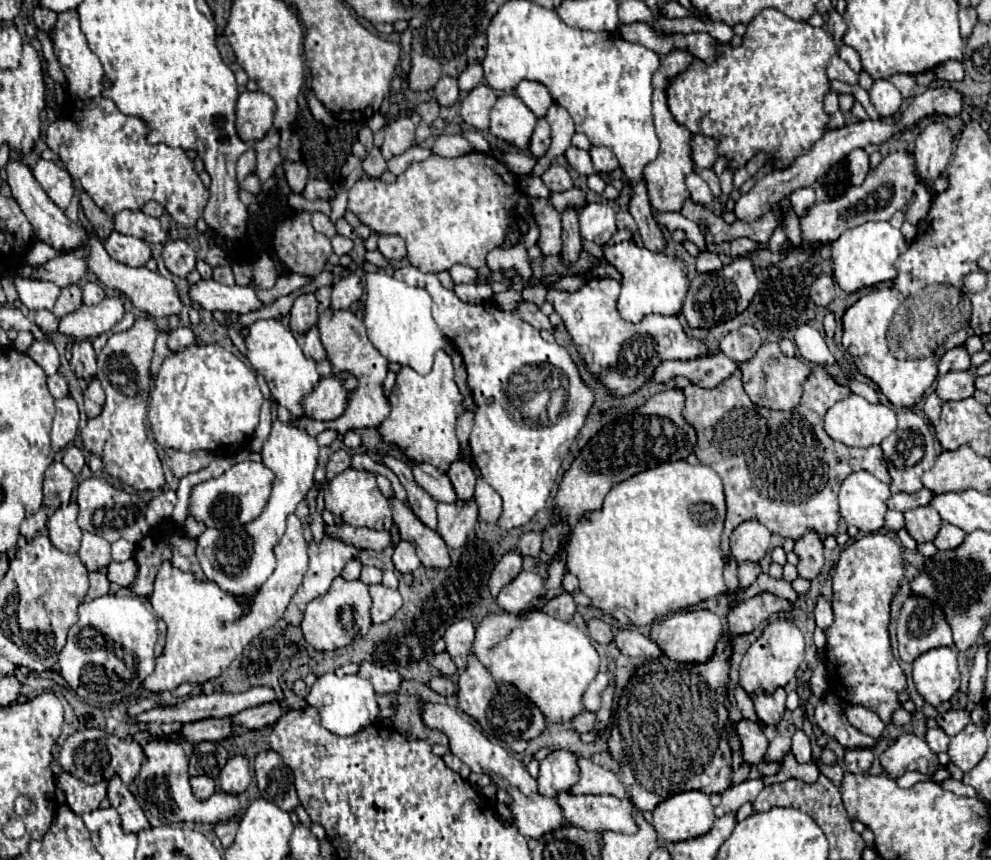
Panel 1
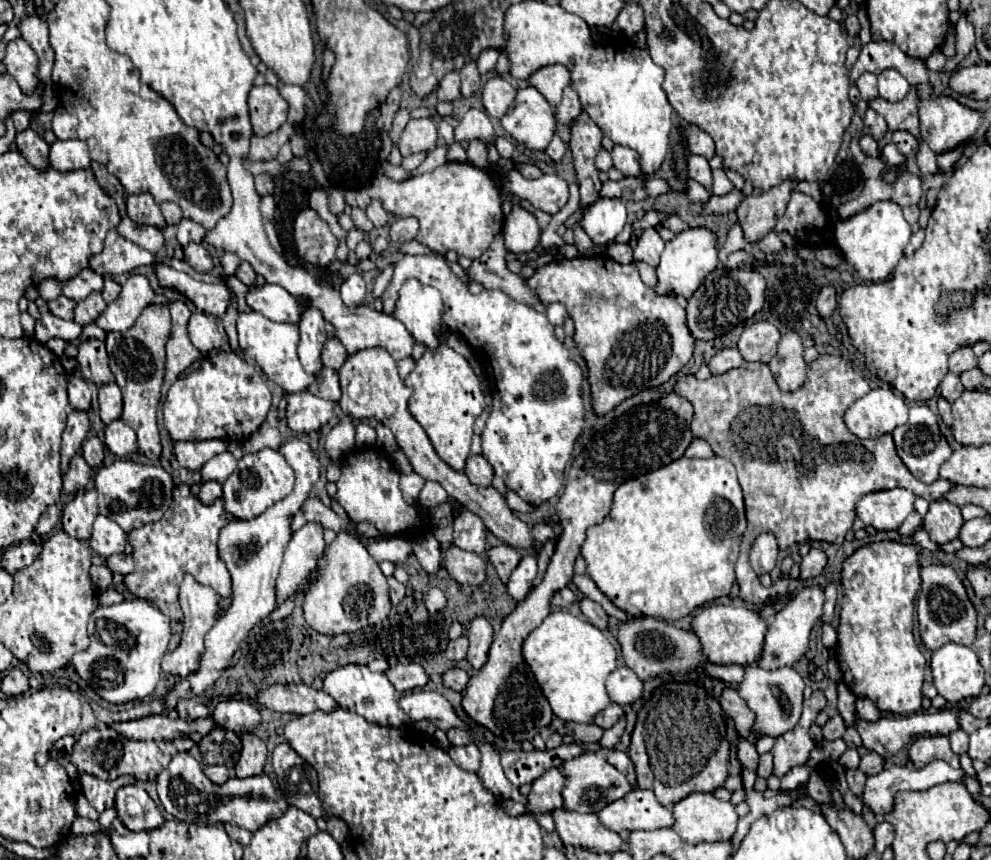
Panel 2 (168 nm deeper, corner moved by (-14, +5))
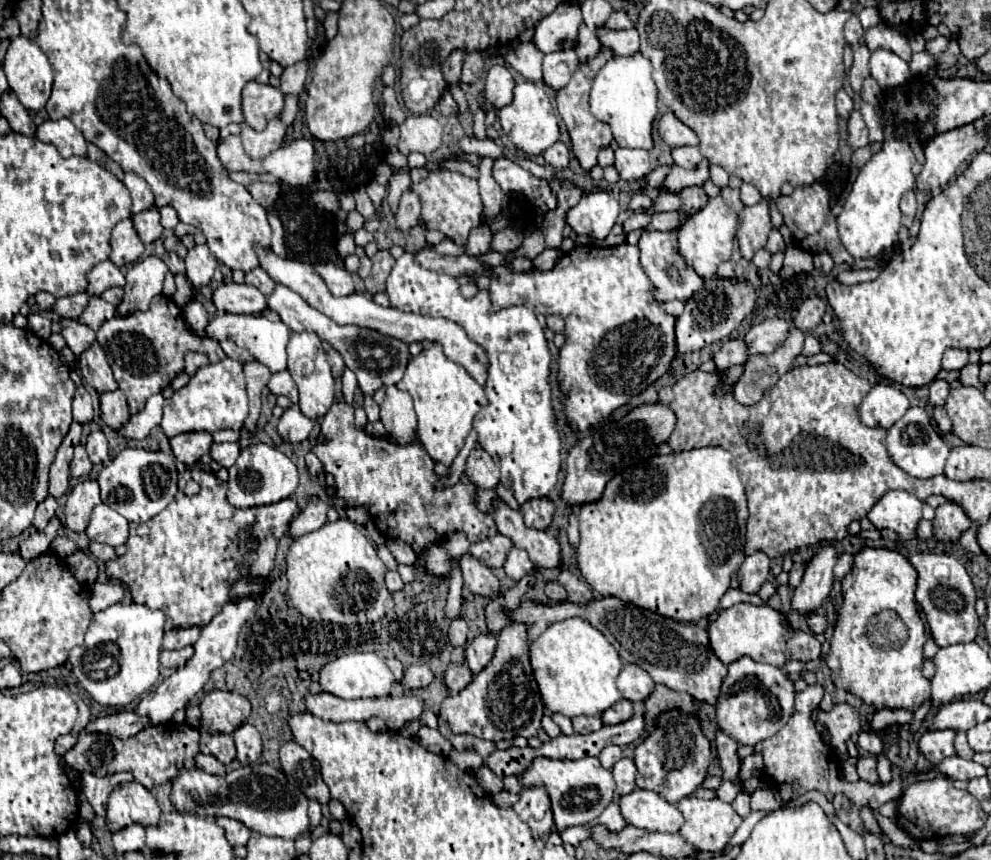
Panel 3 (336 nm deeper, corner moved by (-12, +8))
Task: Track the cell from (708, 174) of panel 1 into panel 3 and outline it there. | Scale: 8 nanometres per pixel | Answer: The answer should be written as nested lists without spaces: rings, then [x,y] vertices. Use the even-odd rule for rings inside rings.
[[[710,165],[710,181],[712,181],[716,187],[724,189],[724,187],[728,185],[728,173],[726,173],[720,165]]]

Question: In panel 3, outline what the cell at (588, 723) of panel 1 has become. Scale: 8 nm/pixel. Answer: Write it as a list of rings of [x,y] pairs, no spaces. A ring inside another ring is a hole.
[[[622,699],[622,701],[618,701],[616,705],[612,705],[610,709],[606,709],[606,711],[602,713],[602,721],[604,721],[604,725],[616,725],[616,723],[620,723],[620,721],[630,719],[632,713],[634,713],[632,703],[626,701],[626,699]]]

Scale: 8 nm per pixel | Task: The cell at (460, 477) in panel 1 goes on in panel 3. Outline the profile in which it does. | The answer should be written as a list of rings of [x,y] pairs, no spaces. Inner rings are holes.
[[[472,449],[466,463],[466,475],[480,489],[496,489],[500,471],[484,449]]]

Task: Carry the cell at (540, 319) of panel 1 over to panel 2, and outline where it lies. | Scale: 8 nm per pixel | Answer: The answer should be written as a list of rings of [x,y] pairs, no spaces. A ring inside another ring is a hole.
[[[498,234],[498,236],[494,236],[494,244],[490,244],[490,248],[480,258],[476,258],[472,262],[472,266],[466,270],[470,282],[478,282],[484,288],[502,290],[516,302],[528,304],[528,306],[536,308],[538,312],[546,312],[546,306],[542,302],[538,302],[532,288],[528,288],[526,282],[518,274],[508,270],[504,256],[506,256],[504,238],[502,238],[502,234]]]

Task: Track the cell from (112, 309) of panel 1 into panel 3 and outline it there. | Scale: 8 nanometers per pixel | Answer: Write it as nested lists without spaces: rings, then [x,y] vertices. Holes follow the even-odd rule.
[[[146,257],[136,261],[126,273],[124,299],[116,307],[118,317],[126,317],[134,311],[148,309],[152,297],[162,293],[162,283],[168,267],[158,257]]]

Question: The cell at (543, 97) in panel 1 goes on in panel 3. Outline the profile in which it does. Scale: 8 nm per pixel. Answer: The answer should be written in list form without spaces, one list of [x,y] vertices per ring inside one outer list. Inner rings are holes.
[[[574,49],[548,53],[544,55],[542,69],[544,69],[544,83],[554,91],[560,91],[578,69],[578,55]]]

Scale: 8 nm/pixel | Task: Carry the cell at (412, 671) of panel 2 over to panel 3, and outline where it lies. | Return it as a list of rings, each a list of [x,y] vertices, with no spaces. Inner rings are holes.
[[[410,665],[404,669],[404,677],[400,683],[406,689],[420,689],[420,687],[428,687],[432,679],[434,675],[426,665]]]

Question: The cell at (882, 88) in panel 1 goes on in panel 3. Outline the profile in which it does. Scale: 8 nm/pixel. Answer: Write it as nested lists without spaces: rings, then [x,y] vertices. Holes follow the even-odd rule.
[[[878,49],[870,57],[870,75],[878,81],[880,89],[890,91],[896,87],[902,87],[910,81],[910,69],[908,63],[896,57],[894,53],[888,53],[884,49]]]

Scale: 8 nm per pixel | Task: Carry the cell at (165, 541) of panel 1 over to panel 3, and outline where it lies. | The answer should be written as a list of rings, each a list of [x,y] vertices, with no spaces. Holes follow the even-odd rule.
[[[192,469],[182,471],[178,475],[178,493],[174,501],[156,517],[144,523],[130,523],[130,537],[128,537],[128,551],[118,557],[116,561],[106,563],[106,575],[110,579],[118,579],[128,585],[132,599],[136,603],[148,605],[150,609],[160,609],[166,613],[168,621],[166,629],[174,627],[204,627],[212,621],[212,617],[230,601],[230,585],[236,577],[254,575],[254,577],[268,577],[274,567],[274,557],[280,539],[288,533],[292,519],[300,513],[296,499],[288,497],[272,505],[262,505],[250,509],[232,509],[226,501],[226,483],[222,483],[214,473]],[[194,479],[200,485],[200,493],[186,495],[184,487],[186,481]]]

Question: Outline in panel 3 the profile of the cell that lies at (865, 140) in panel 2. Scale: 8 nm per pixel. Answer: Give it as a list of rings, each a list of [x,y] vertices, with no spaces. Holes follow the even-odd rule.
[[[854,111],[850,115],[850,121],[848,121],[848,143],[854,149],[868,145],[868,127],[866,127],[866,123],[858,111]]]

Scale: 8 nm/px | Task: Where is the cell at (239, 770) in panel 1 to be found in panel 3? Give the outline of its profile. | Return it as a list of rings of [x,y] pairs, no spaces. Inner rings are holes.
[[[244,723],[232,735],[236,741],[236,749],[238,749],[236,759],[242,765],[256,763],[262,755],[262,739],[260,739],[260,733],[256,731],[256,727],[252,727],[250,723]]]

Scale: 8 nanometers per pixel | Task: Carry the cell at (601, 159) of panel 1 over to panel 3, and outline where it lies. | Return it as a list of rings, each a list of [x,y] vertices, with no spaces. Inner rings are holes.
[[[618,147],[614,151],[614,155],[616,155],[614,165],[620,173],[620,179],[624,179],[624,181],[638,181],[638,179],[646,177],[652,171],[648,151],[644,151],[644,149]]]

